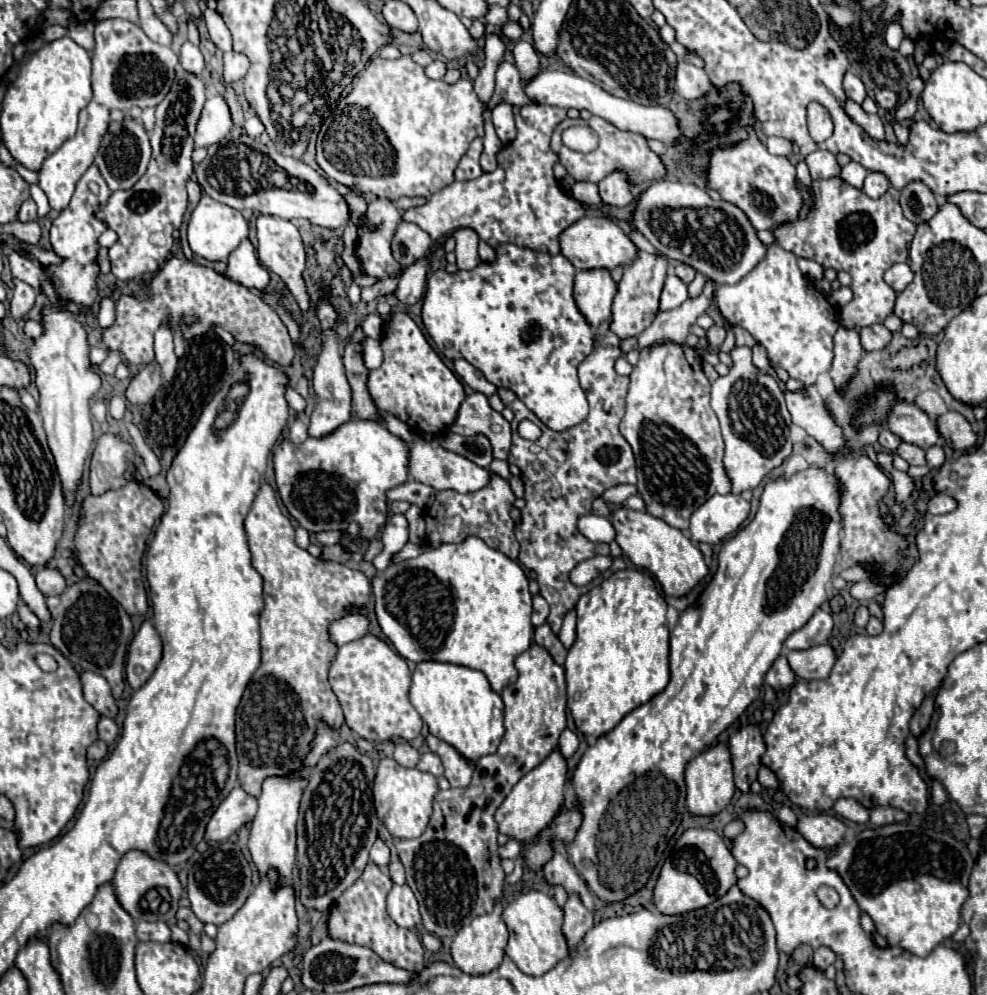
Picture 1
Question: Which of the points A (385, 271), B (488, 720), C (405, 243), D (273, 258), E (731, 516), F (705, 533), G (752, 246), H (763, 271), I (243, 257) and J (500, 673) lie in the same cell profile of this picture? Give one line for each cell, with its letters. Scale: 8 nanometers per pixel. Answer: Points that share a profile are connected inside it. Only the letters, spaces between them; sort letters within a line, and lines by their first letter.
A
B
C
D
E F
G
H
I
J

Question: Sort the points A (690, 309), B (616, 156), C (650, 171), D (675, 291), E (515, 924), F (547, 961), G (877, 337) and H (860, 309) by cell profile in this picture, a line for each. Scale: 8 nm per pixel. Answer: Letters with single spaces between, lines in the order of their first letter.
A
B C
D
E F
G
H

